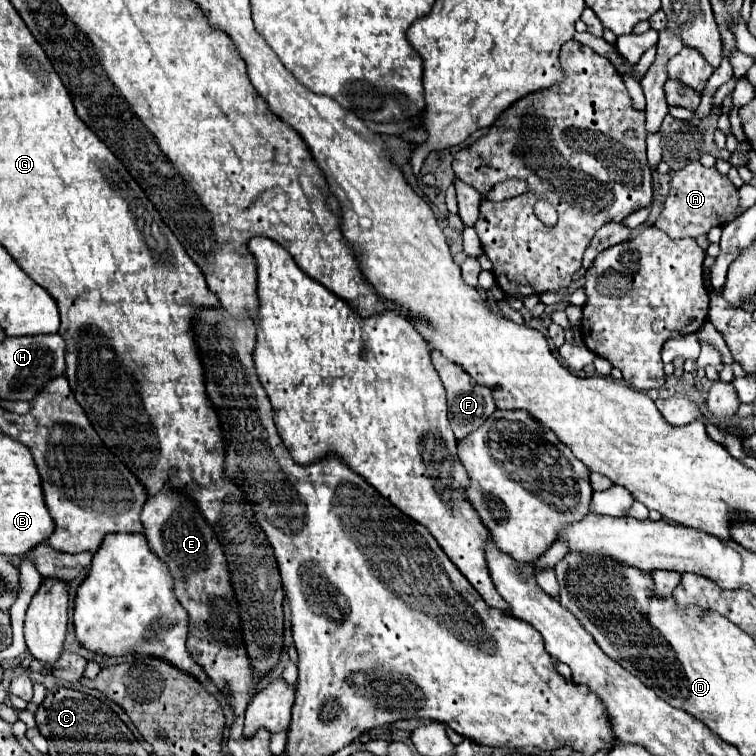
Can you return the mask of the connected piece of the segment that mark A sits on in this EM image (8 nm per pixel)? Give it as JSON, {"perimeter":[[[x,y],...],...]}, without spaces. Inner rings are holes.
{"perimeter":[[[692,161],[674,171],[668,195],[654,227],[664,231],[672,239],[708,235],[712,227],[726,225],[726,221],[732,221],[736,217],[738,203],[738,187],[728,179],[728,175],[722,175],[716,167],[704,167],[700,161]]]}

